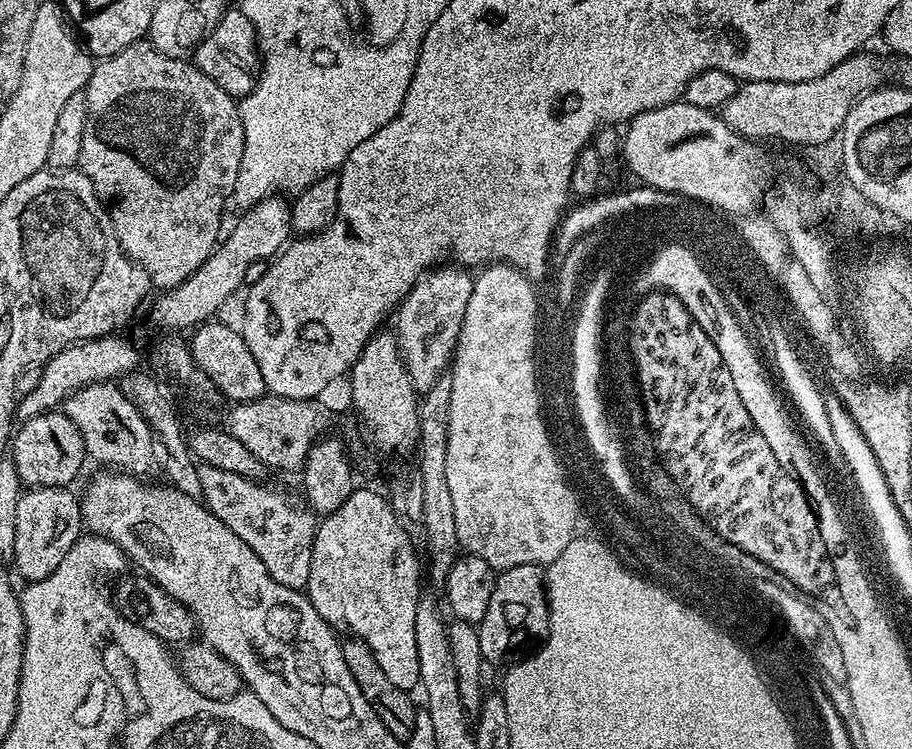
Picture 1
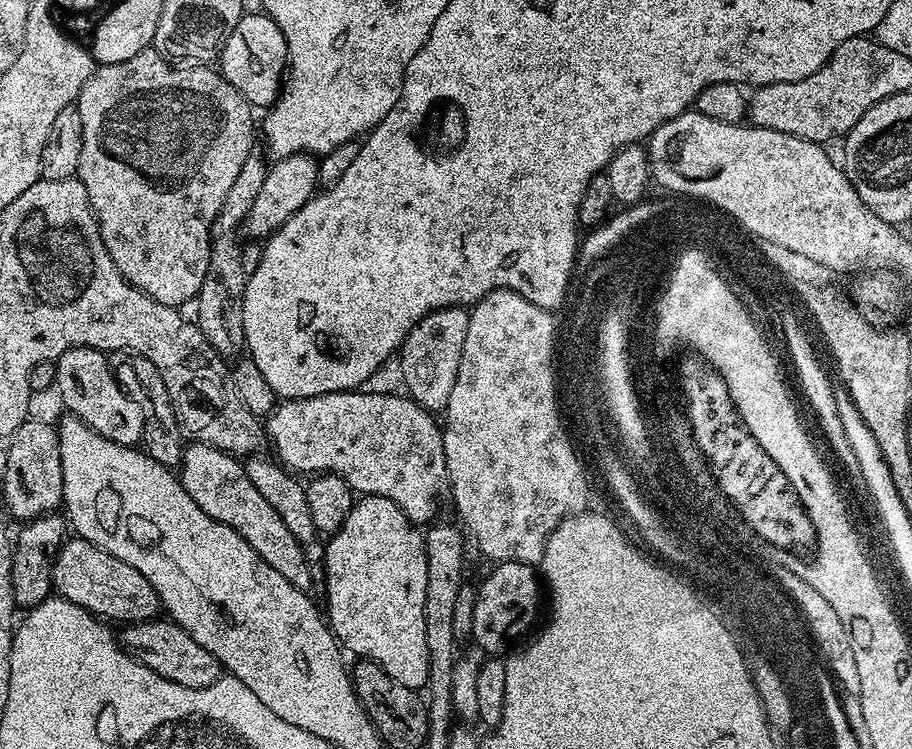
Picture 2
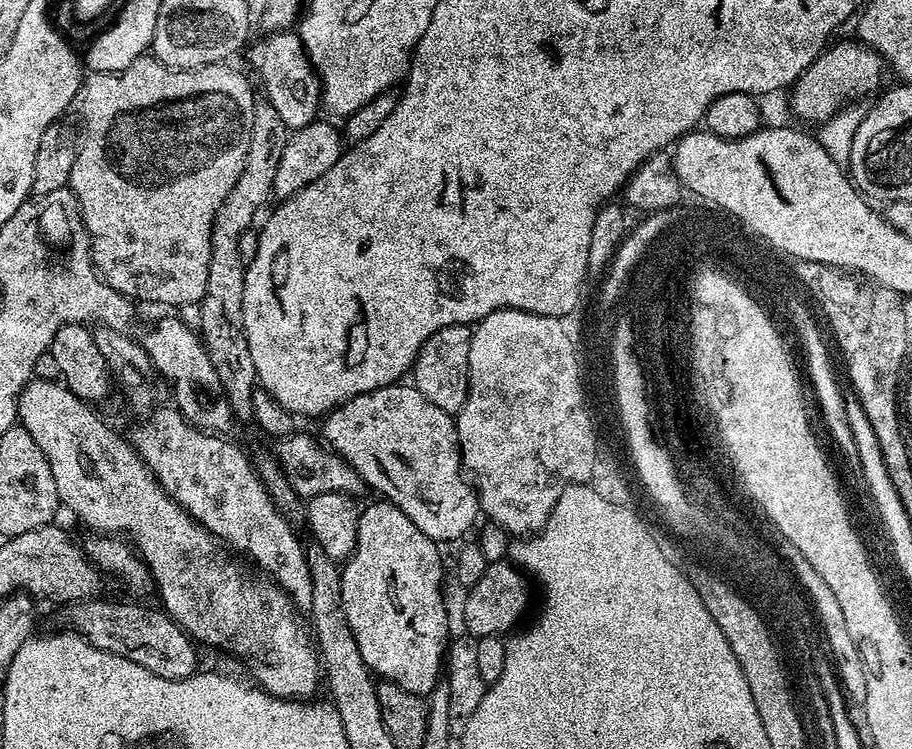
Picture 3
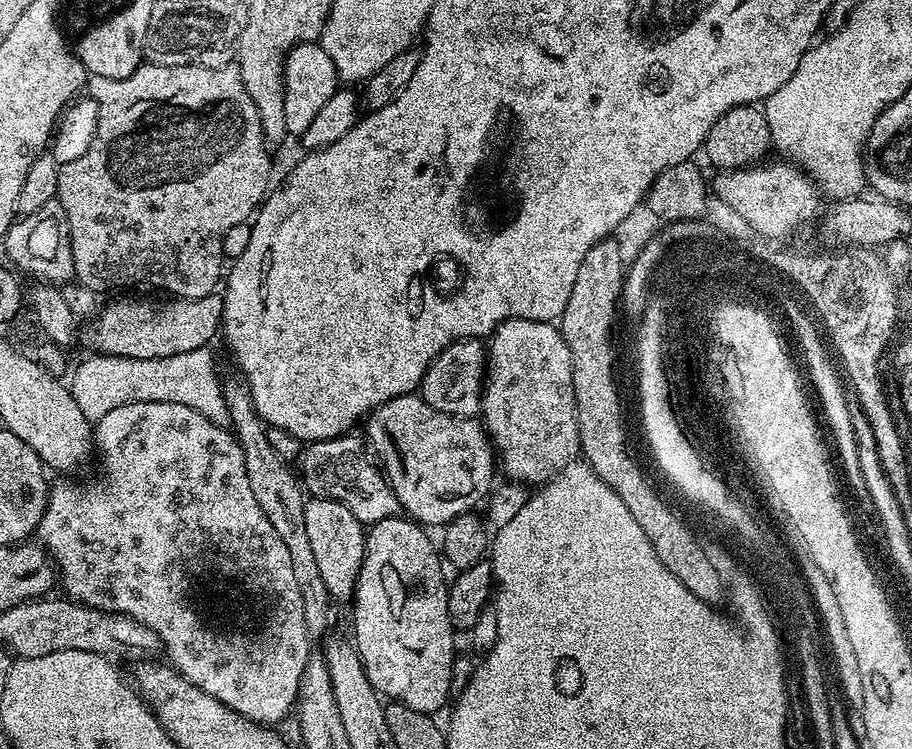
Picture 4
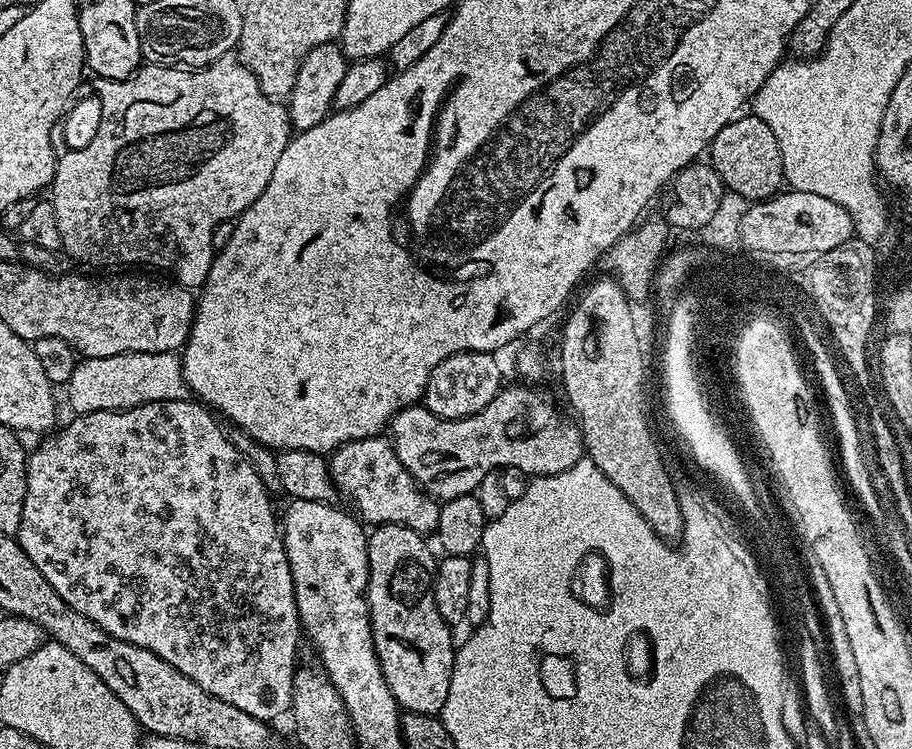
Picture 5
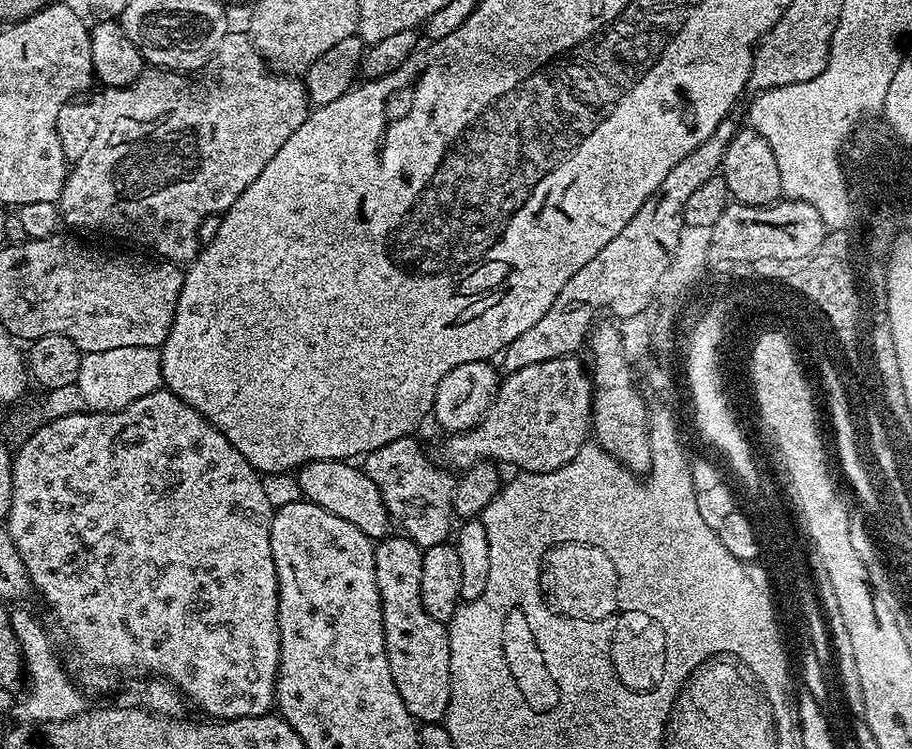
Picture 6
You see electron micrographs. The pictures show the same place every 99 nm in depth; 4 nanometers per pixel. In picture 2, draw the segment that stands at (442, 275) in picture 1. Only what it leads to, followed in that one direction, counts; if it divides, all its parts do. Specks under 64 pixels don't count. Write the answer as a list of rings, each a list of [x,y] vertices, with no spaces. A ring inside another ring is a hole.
[[[467,307],[440,308],[436,312],[426,314],[415,324],[403,344],[400,345],[398,353],[400,376],[404,379],[405,386],[408,387],[405,388],[407,395],[433,414],[443,413],[450,402],[450,390],[454,390],[454,378],[458,378],[458,366],[462,362],[462,346],[466,346],[469,315]]]

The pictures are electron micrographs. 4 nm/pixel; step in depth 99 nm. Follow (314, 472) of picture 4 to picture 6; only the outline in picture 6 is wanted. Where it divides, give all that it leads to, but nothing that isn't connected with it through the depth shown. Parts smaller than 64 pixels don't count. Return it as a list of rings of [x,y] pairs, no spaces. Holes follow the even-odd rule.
[[[412,436],[386,442],[386,446],[378,446],[378,450],[369,452],[362,460],[364,472],[370,482],[378,486],[382,502],[386,502],[386,510],[392,515],[399,531],[421,550],[445,543],[454,532],[452,520],[457,481],[447,467],[433,460]]]

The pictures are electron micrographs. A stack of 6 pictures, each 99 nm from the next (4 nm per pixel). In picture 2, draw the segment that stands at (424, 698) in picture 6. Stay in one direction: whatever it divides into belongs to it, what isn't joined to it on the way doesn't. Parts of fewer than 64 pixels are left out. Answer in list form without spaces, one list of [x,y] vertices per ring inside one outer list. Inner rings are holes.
[[[361,495],[337,532],[324,544],[324,584],[322,593],[328,599],[326,623],[337,641],[353,652],[353,657],[373,660],[394,682],[423,689],[428,683],[426,650],[426,574],[427,556],[421,529],[390,498]]]

